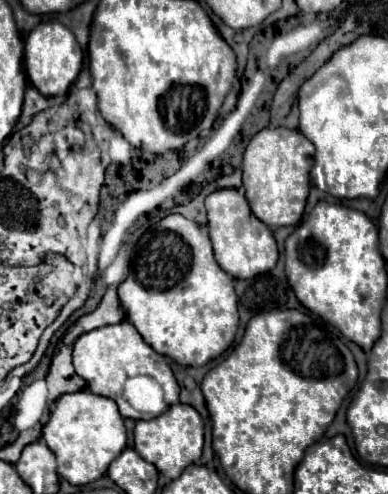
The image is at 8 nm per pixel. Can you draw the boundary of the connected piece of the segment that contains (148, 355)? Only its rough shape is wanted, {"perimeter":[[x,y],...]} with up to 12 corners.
{"perimeter":[[130,321],[78,337],[74,369],[122,417],[128,377],[154,377],[168,405],[180,387]]}

